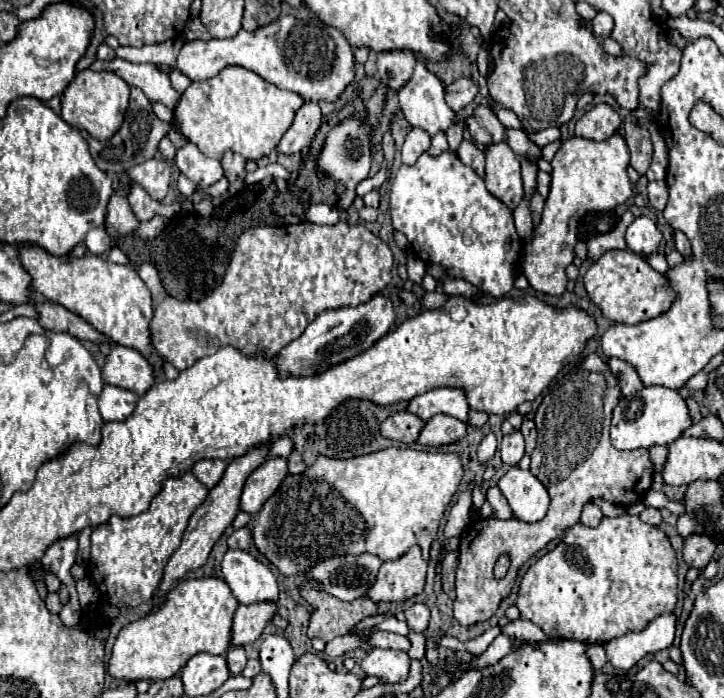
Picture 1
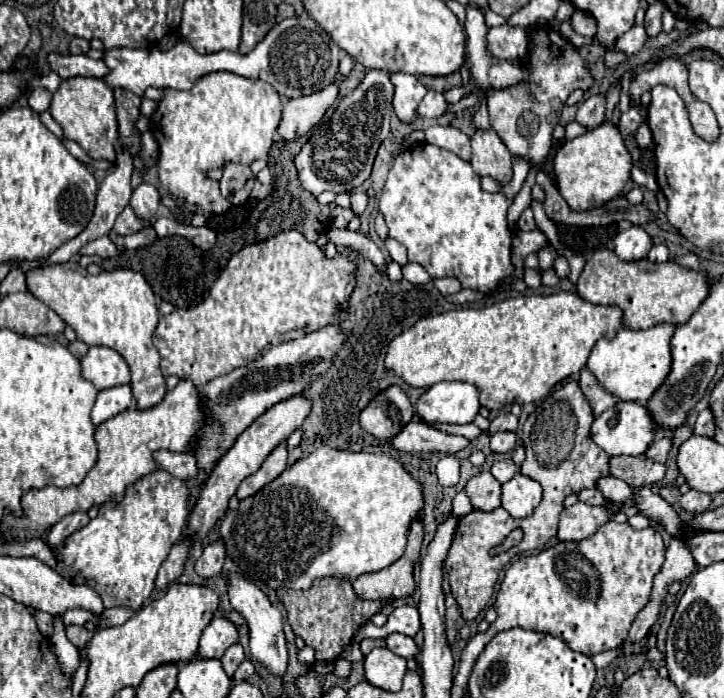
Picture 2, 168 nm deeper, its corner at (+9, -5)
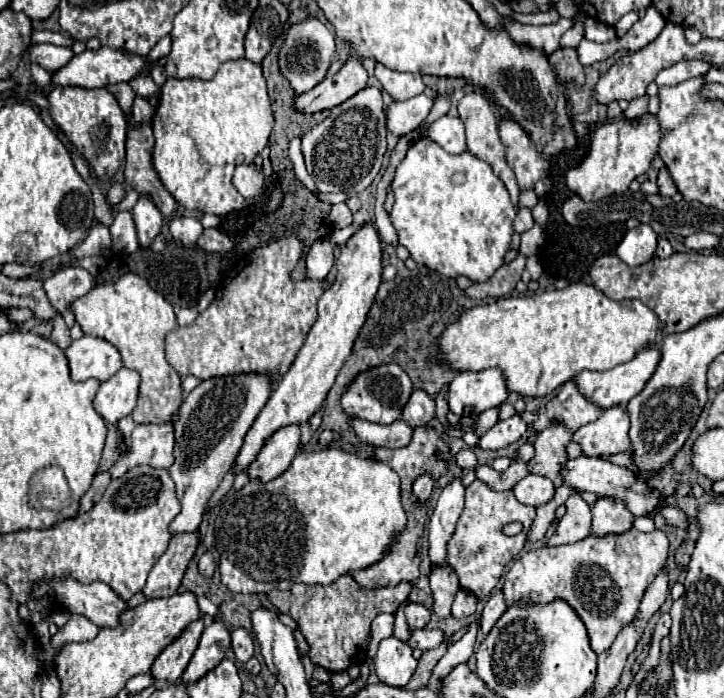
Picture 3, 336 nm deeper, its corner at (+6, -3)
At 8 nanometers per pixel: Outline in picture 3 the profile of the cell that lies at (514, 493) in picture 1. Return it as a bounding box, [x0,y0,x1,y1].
[512,473,554,507]

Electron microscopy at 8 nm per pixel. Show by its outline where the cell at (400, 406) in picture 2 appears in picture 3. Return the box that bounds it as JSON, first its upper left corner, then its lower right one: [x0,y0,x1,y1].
[342,365,412,425]

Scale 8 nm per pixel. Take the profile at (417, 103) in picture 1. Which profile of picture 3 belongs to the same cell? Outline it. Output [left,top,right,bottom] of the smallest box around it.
[376,65,426,101]

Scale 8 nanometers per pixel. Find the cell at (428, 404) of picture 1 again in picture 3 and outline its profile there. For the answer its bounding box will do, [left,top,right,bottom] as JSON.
[448,369,508,415]

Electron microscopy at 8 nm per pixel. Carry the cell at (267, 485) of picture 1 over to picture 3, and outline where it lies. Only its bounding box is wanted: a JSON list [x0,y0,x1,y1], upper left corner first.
[248,425,300,483]

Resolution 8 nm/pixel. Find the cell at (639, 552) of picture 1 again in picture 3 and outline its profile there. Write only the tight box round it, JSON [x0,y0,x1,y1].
[502,527,668,655]

